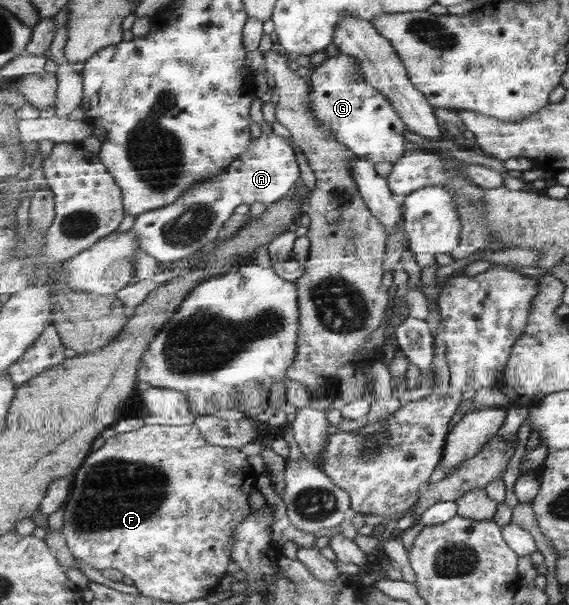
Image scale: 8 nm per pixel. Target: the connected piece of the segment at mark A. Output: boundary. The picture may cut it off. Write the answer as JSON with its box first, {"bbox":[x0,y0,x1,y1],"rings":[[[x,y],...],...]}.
{"bbox":[131,132,300,264],"rings":[[[272,132],[261,134],[258,139],[252,139],[250,149],[240,155],[222,175],[197,184],[174,204],[138,216],[131,230],[137,233],[140,249],[156,258],[160,264],[173,263],[214,242],[223,224],[241,204],[278,203],[290,196],[299,182],[300,166],[296,149],[282,136]]]}

